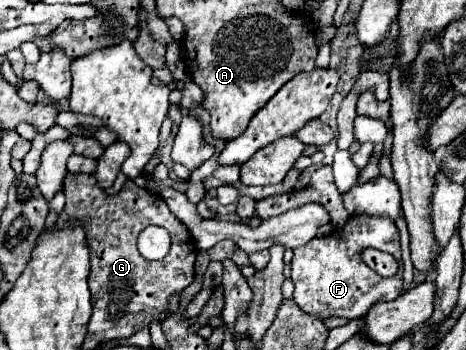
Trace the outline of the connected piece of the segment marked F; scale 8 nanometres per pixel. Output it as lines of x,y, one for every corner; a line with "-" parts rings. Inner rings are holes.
352,216
346,226
334,228
332,234
324,238
312,238
304,246
294,250
292,258
292,280
294,280
294,302
310,314
318,318
344,316
344,318
360,318
364,316
376,302
394,300
402,292
402,256
400,256
400,236
394,222
386,216
-
364,248
376,248
392,254
398,260
398,272
392,278
384,278
368,268
360,252

